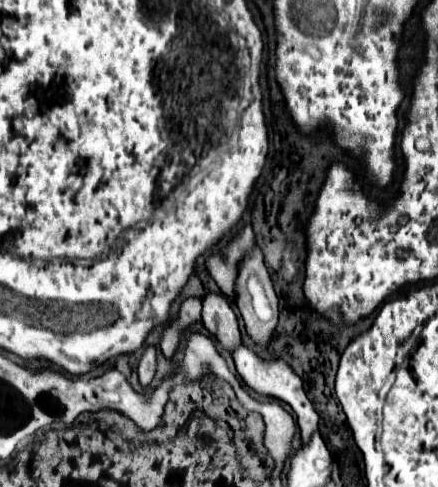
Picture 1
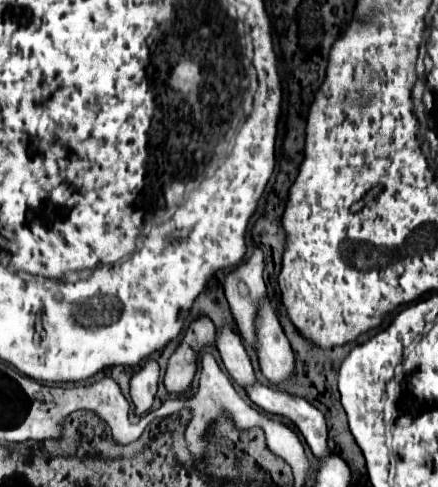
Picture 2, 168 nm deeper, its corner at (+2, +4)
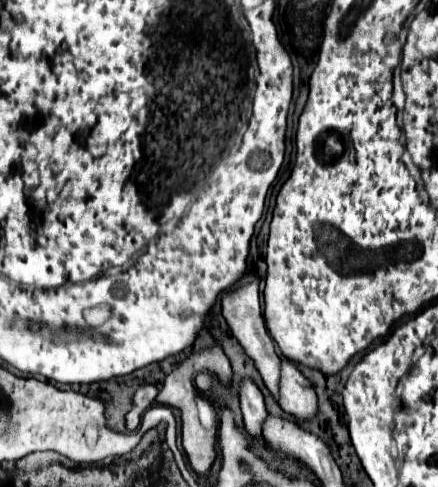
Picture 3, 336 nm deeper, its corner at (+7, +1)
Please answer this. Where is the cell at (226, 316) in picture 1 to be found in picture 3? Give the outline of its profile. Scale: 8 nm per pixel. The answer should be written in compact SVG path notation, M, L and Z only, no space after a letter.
M244 380L240 386L240 406L244 414L244 428L252 440L262 440L262 424L268 416L264 398L252 380Z

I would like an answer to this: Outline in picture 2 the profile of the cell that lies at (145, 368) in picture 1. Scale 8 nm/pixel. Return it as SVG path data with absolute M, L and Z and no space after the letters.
M147 361L131 379L131 399L135 405L135 413L143 415L151 409L159 383L159 365L157 361Z

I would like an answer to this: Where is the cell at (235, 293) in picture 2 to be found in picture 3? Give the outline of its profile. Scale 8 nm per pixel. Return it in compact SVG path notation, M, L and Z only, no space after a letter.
M250 282L246 286L240 286L234 292L228 292L222 296L222 312L224 318L232 330L232 334L238 338L238 342L242 344L242 348L246 350L246 354L256 362L258 372L262 374L262 380L266 384L266 388L270 390L270 394L274 396L274 400L278 400L278 390L280 390L280 364L282 358L280 354L276 354L276 344L266 328L264 322L264 312L260 306L260 298L258 298L258 282Z

